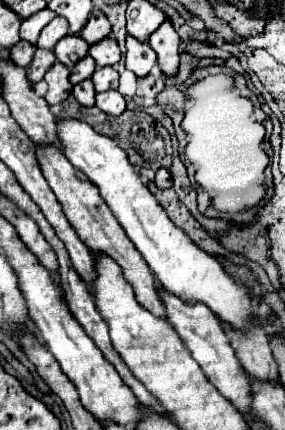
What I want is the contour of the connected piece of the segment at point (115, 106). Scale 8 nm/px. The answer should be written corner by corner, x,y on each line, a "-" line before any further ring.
115,89
97,93
97,107
107,115
121,115
125,111
125,97

